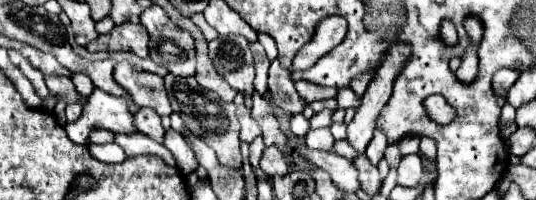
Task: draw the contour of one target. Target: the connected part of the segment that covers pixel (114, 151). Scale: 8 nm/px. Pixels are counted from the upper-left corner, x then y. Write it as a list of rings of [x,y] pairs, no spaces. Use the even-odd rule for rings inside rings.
[[[115,142],[97,146],[97,144],[89,144],[89,152],[93,158],[101,160],[101,162],[109,162],[109,164],[119,164],[123,160],[127,160],[127,154],[123,154],[121,146],[117,146]]]

